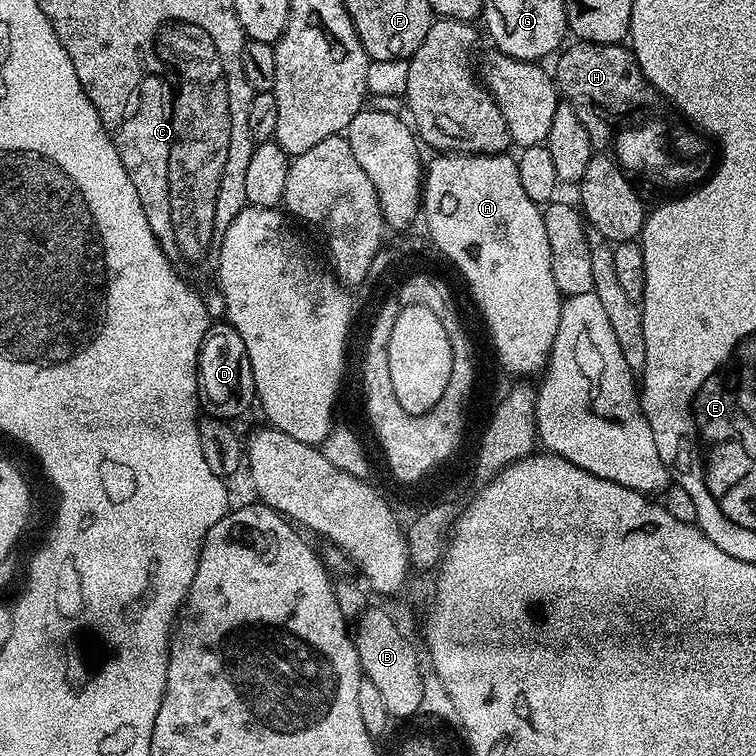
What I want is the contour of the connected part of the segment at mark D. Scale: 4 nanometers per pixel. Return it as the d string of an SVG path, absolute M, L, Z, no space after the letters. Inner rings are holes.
M220 323L204 337L200 357L196 359L198 395L207 415L232 422L235 416L242 415L251 404L257 403L257 394L254 374L250 370L250 358L246 354L246 342L242 342L238 330L234 330L231 324Z

